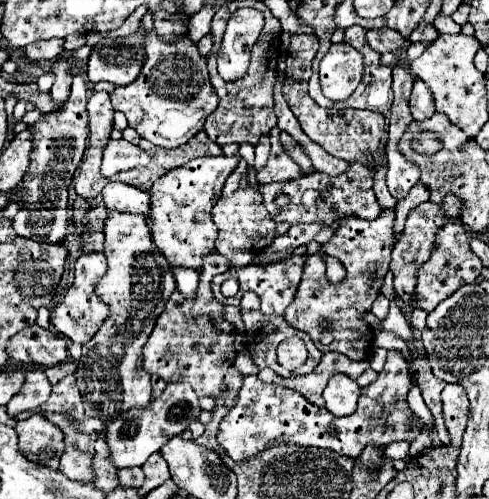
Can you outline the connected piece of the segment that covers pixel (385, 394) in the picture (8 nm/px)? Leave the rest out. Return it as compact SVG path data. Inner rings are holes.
M246 350L238 352L234 360L234 368L242 372L242 388L238 390L236 404L220 422L218 442L222 444L224 452L236 462L244 462L252 456L258 456L260 452L264 452L268 446L276 442L318 446L350 458L358 458L366 444L388 446L390 442L396 442L396 440L414 440L420 432L418 428L406 424L406 420L412 416L412 410L408 408L408 402L406 402L406 394L410 390L410 376L408 376L406 360L398 350L388 350L386 366L378 374L376 388L362 388L362 400L358 402L356 412L344 418L336 418L330 410L310 404L296 390L260 382L256 376L258 366L252 364ZM388 418L392 422L392 438L390 438Z

